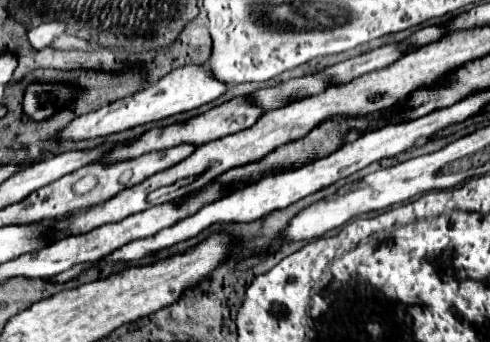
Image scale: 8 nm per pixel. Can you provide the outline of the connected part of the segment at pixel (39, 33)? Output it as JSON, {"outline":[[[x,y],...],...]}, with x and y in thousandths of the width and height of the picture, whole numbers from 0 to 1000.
{"outline":[[[114,58],[90,64],[90,70],[73,76],[73,82],[65,82],[65,88],[57,94],[57,117],[61,117],[65,146],[86,146],[86,140],[94,140],[114,105],[131,99],[131,88],[135,88],[135,70],[131,70],[131,64],[114,64]]]}

